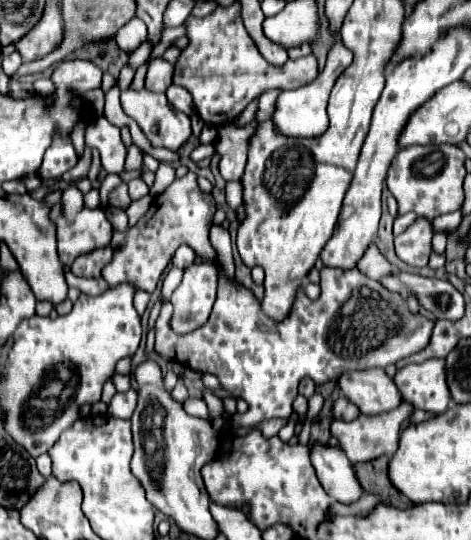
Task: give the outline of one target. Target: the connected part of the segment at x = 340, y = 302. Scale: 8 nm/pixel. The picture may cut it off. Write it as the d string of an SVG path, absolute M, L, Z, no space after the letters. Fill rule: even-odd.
M326 266L320 270L320 278L322 278L322 282L320 282L320 288L322 288L320 298L314 300L314 302L310 302L310 298L308 298L304 292L298 292L298 298L296 298L296 302L294 302L294 308L292 308L290 316L288 316L284 322L278 322L278 324L276 324L276 322L272 322L272 320L268 320L268 318L264 316L264 312L262 312L262 308L260 308L260 302L254 298L254 294L252 294L250 290L246 290L244 286L240 286L236 280L228 280L228 278L224 276L224 272L220 272L218 298L216 298L216 302L214 302L214 308L212 308L212 314L210 314L208 322L206 322L202 328L198 328L198 330L194 330L194 332L190 332L190 334L176 334L176 332L172 332L172 328L170 328L172 305L169 301L163 304L158 320L156 320L156 352L162 354L162 356L168 356L170 360L174 360L174 362L178 362L178 364L182 364L182 366L188 366L190 370L198 370L198 368L200 368L200 372L204 372L204 374L210 372L210 374L218 376L218 380L222 382L224 390L228 390L234 398L244 398L244 400L248 402L248 406L250 406L246 414L236 414L236 416L232 418L232 426L256 426L258 422L270 420L270 418L274 418L274 416L278 416L278 418L290 418L290 414L292 414L292 402L294 402L294 392L298 390L298 382L300 382L302 378L312 378L316 384L324 384L324 382L330 382L330 380L338 380L338 378L342 376L342 372L366 370L366 368L386 368L388 364L396 364L398 360L408 358L408 356L414 354L414 352L420 352L420 350L428 344L428 340L430 340L430 336L432 336L434 322L432 322L432 320L426 320L426 318L420 316L420 314L416 314L416 316L410 314L410 312L406 310L406 304L404 304L406 300L404 300L402 296L398 296L396 292L386 290L380 282L366 278L366 276L364 276L360 270L356 270L356 268L340 270L340 268L326 268Z

